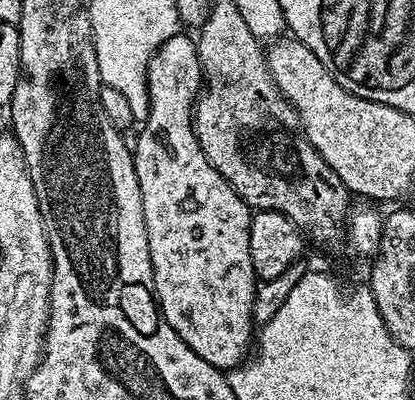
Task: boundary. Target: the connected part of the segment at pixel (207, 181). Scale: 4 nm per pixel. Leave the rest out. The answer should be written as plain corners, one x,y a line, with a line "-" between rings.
185,33
172,35
150,57
147,65
150,111
146,121
141,123
139,130
142,131
138,134
138,143
133,143
132,153
144,204
144,224
154,269
154,292
162,317
177,332
180,340
196,352
196,356
208,360
208,364
220,371
229,372
242,365
256,330
252,316
256,275
248,248
252,210
230,187
228,180
212,168
194,135
194,104
203,84
202,69
195,39

